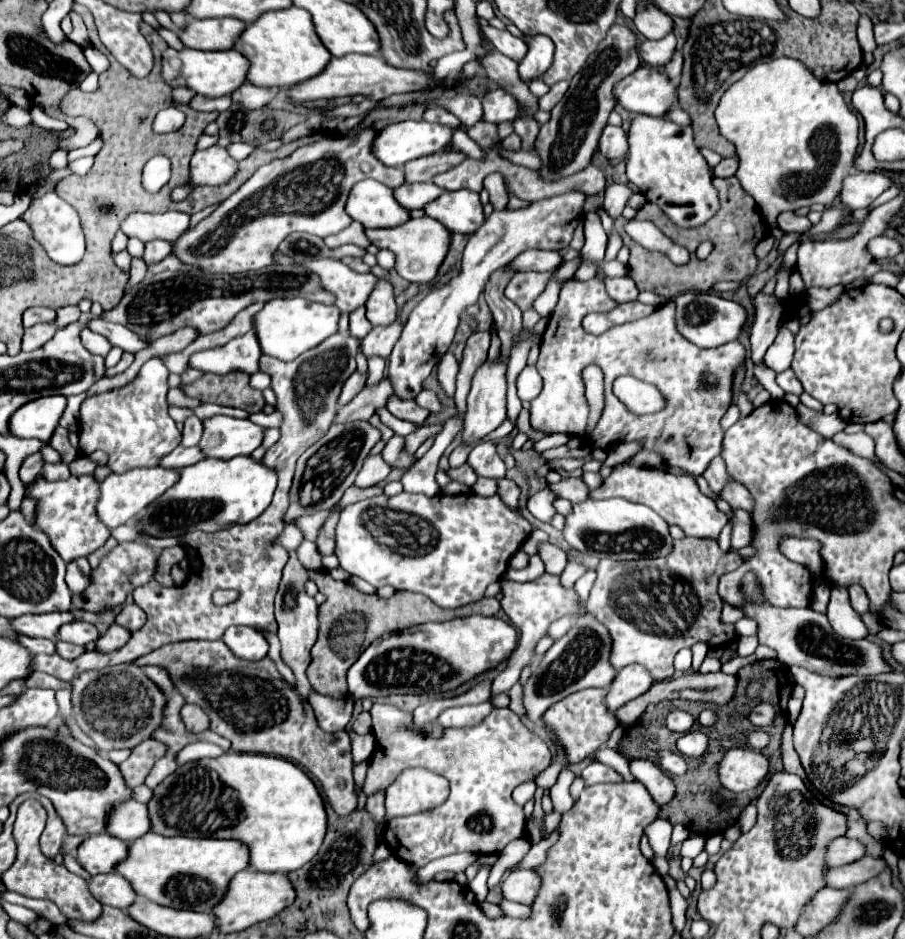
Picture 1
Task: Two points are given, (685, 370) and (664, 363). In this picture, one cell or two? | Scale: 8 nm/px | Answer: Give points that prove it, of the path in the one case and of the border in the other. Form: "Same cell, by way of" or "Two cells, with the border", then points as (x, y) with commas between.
Same cell, by way of (676, 367)

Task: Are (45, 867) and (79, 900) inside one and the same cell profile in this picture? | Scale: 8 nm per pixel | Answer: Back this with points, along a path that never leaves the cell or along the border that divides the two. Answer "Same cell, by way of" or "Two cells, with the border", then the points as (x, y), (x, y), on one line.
Same cell, by way of (52, 895)

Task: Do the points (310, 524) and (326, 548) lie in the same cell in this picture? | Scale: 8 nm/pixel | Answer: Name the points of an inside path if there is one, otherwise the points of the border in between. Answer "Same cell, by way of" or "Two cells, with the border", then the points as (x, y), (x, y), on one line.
Two cells, with the border (314, 542), (317, 539), (318, 531), (321, 529), (322, 523), (325, 523), (326, 517), (330, 514), (330, 510)

